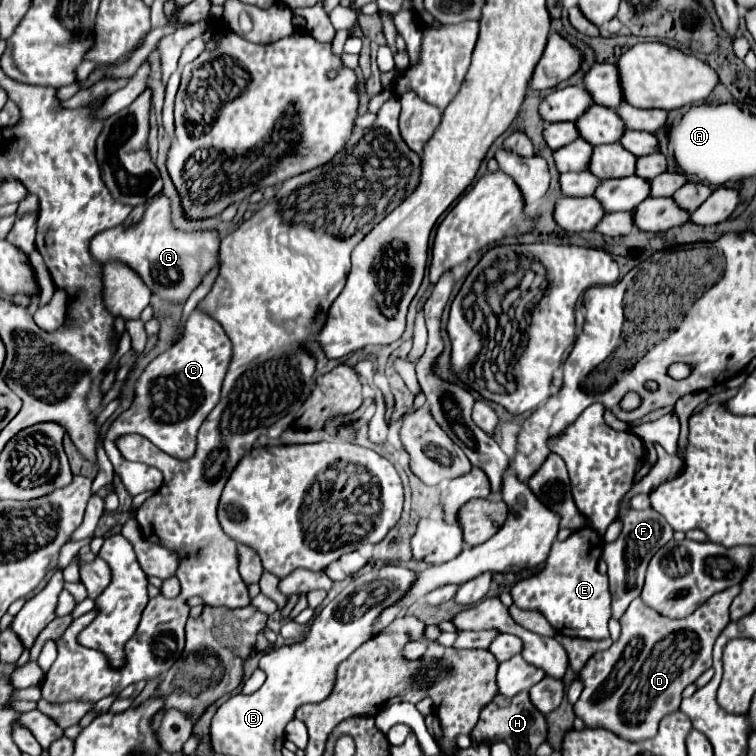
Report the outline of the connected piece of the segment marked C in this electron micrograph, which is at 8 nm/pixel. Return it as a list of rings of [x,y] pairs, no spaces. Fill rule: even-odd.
[[[195,309],[185,323],[183,337],[171,349],[145,365],[141,377],[135,383],[135,397],[131,407],[111,423],[103,439],[107,457],[131,497],[145,491],[157,491],[163,483],[163,473],[155,467],[123,459],[119,449],[115,449],[115,437],[125,433],[139,433],[171,457],[189,459],[195,453],[195,435],[199,431],[199,423],[203,423],[211,407],[215,407],[219,401],[219,387],[227,371],[229,357],[231,343],[227,335],[223,335],[223,329],[219,329],[219,323],[215,323],[215,319],[207,319],[203,311]]]

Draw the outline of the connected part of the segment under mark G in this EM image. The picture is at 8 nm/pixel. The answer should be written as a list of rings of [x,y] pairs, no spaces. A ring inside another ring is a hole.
[[[163,195],[155,199],[155,203],[149,203],[143,217],[131,227],[123,227],[121,223],[113,229],[97,233],[89,243],[89,251],[91,257],[101,265],[109,261],[119,261],[131,267],[151,289],[153,295],[183,305],[191,295],[191,291],[201,283],[201,279],[213,267],[219,265],[219,245],[221,237],[215,229],[203,231],[177,229],[171,221],[171,201]]]

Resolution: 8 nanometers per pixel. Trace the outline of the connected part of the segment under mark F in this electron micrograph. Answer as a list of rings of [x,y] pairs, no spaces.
[[[623,503],[619,519],[623,519],[623,531],[617,537],[617,541],[607,543],[605,551],[603,551],[603,559],[609,567],[609,591],[613,597],[611,611],[613,611],[615,619],[621,619],[621,615],[625,613],[629,603],[635,597],[639,597],[639,593],[643,589],[645,569],[647,569],[647,563],[653,557],[653,553],[673,537],[671,525],[655,509],[635,511],[635,509],[625,509],[625,503]]]

